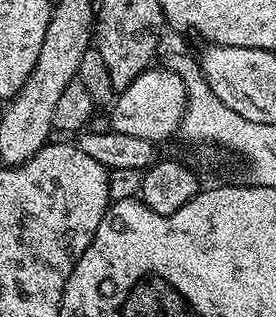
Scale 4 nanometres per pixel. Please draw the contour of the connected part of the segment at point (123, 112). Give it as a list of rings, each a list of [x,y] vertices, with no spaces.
[[[151,66],[117,93],[109,109],[108,124],[120,134],[133,134],[135,138],[148,138],[155,142],[166,140],[177,133],[186,113],[186,87],[179,76],[168,66]]]

